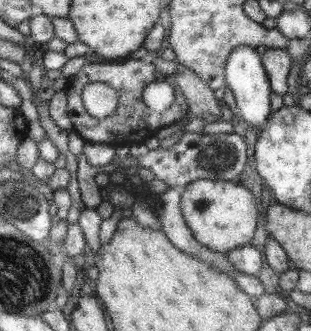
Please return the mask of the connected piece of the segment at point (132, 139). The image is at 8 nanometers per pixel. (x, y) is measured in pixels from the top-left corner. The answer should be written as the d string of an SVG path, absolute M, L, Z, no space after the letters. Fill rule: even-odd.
M138 59L125 60L122 63L89 63L85 62L75 76L67 79L64 87L65 97L67 97L67 116L71 122L73 131L82 138L83 142L108 145L116 149L119 147L131 147L144 143L146 137L151 137L159 129L169 127L178 123L185 117L188 106L181 92L175 90L173 94L173 103L169 109L161 113L153 113L147 110L141 100L142 88L144 83L157 81L160 79L160 71L153 62L143 63ZM91 82L103 82L117 92L118 104L116 110L105 119L95 119L89 116L84 110L81 101L81 91L83 87Z

